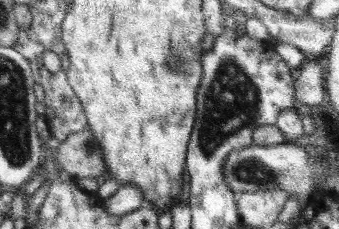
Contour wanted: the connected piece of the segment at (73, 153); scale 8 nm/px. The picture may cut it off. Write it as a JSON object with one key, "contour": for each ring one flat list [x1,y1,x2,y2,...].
{"contour":[[89,128,67,136,55,155,59,168,68,178,95,178,102,181,107,177,100,145]]}

